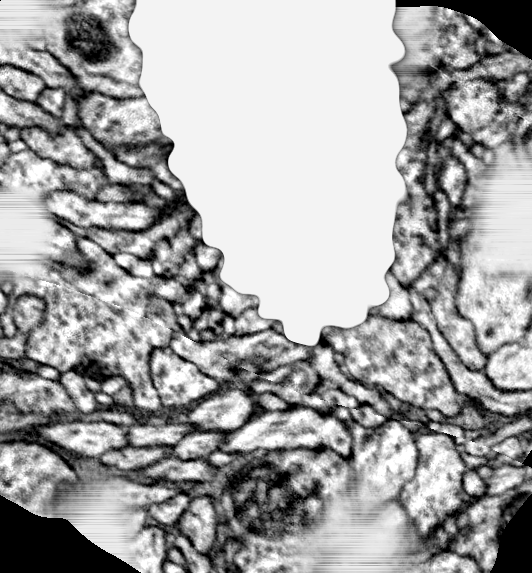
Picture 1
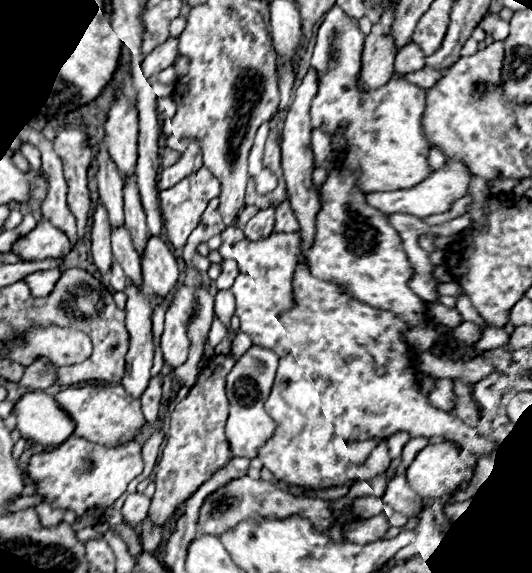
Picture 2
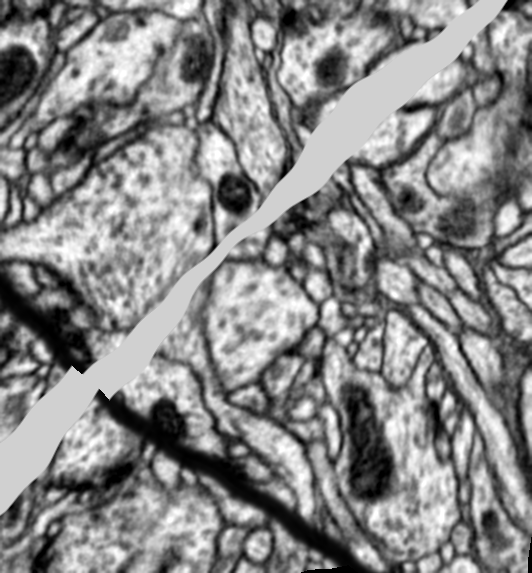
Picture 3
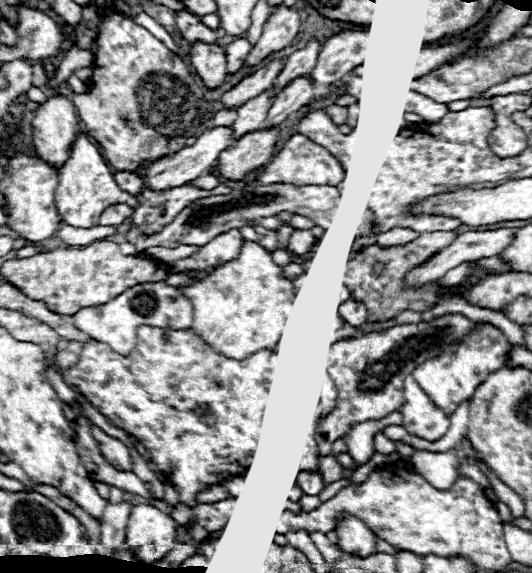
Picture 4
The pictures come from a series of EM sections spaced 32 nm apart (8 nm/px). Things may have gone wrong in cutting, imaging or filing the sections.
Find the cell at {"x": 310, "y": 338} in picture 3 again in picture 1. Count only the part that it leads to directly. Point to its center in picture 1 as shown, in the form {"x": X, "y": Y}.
{"x": 211, "y": 296}

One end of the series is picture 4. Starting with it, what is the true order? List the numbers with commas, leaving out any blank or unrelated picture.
4, 1, 2, 3

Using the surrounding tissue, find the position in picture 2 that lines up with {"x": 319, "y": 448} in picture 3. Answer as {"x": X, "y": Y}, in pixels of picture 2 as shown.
{"x": 273, "y": 136}

